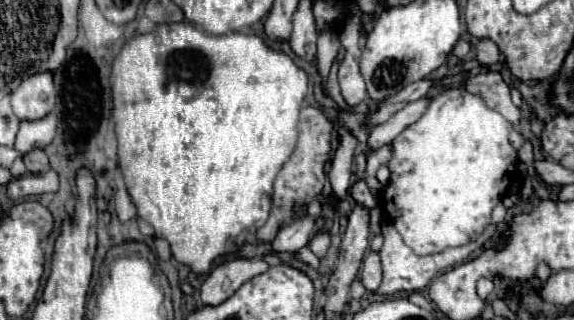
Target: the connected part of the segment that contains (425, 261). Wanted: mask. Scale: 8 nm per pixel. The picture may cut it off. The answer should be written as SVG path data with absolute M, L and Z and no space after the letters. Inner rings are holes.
M383 224L381 226L381 234L385 238L383 248L379 252L381 254L381 264L383 264L383 282L381 282L381 286L379 286L377 292L379 294L393 294L393 292L415 292L415 290L423 290L437 276L439 270L451 268L455 264L461 264L475 248L483 246L495 234L495 228L489 226L485 230L485 234L477 242L473 242L469 246L461 246L461 248L455 248L455 250L449 248L449 250L445 250L441 254L433 254L433 256L417 256L413 250L409 250L409 246L405 246L405 242L399 236L399 232L391 224Z

